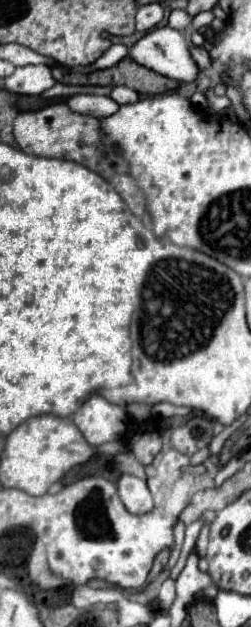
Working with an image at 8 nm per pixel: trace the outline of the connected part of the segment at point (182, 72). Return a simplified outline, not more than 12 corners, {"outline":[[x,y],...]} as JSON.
{"outline":[[149,31],[129,49],[139,65],[179,83],[199,67],[185,35]]}

